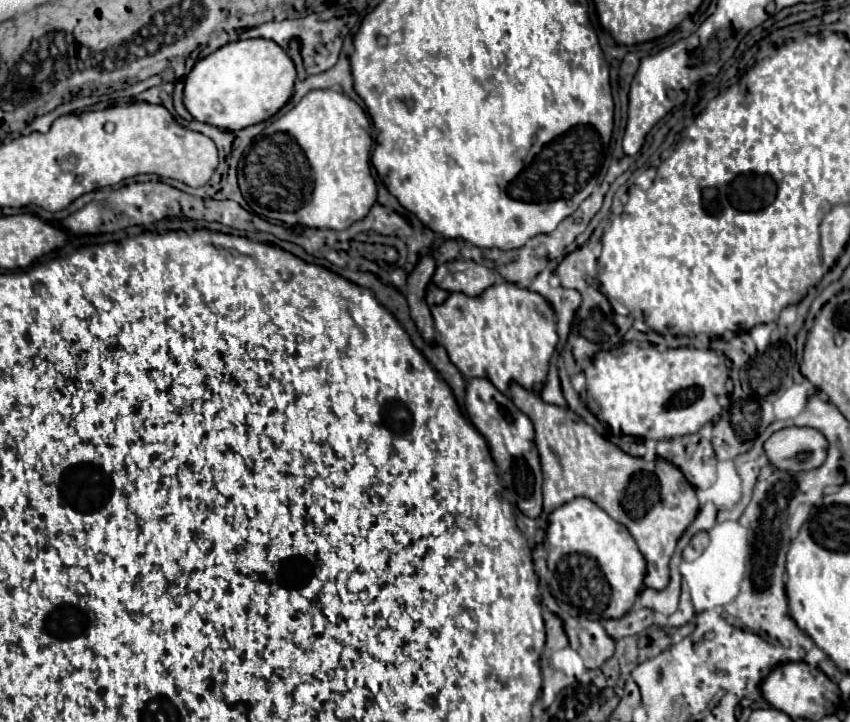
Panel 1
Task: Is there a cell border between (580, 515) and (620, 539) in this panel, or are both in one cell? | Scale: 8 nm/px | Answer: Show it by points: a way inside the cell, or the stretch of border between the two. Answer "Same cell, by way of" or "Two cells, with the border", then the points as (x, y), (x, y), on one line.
Same cell, by way of (595, 536)

